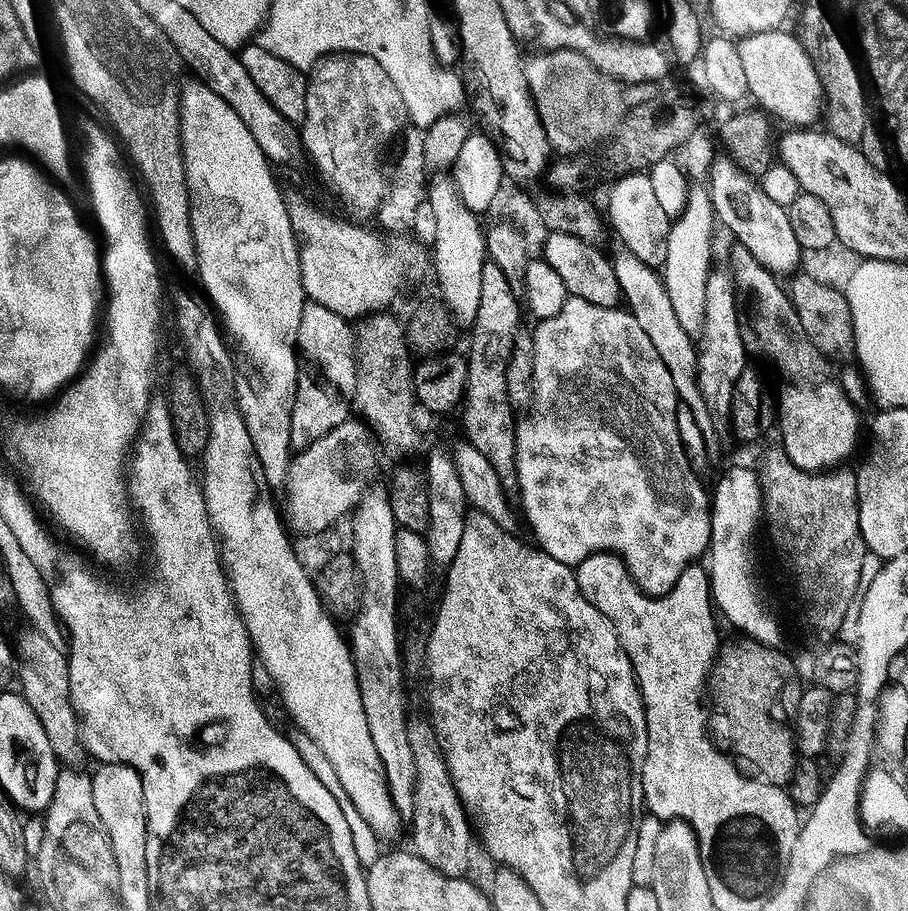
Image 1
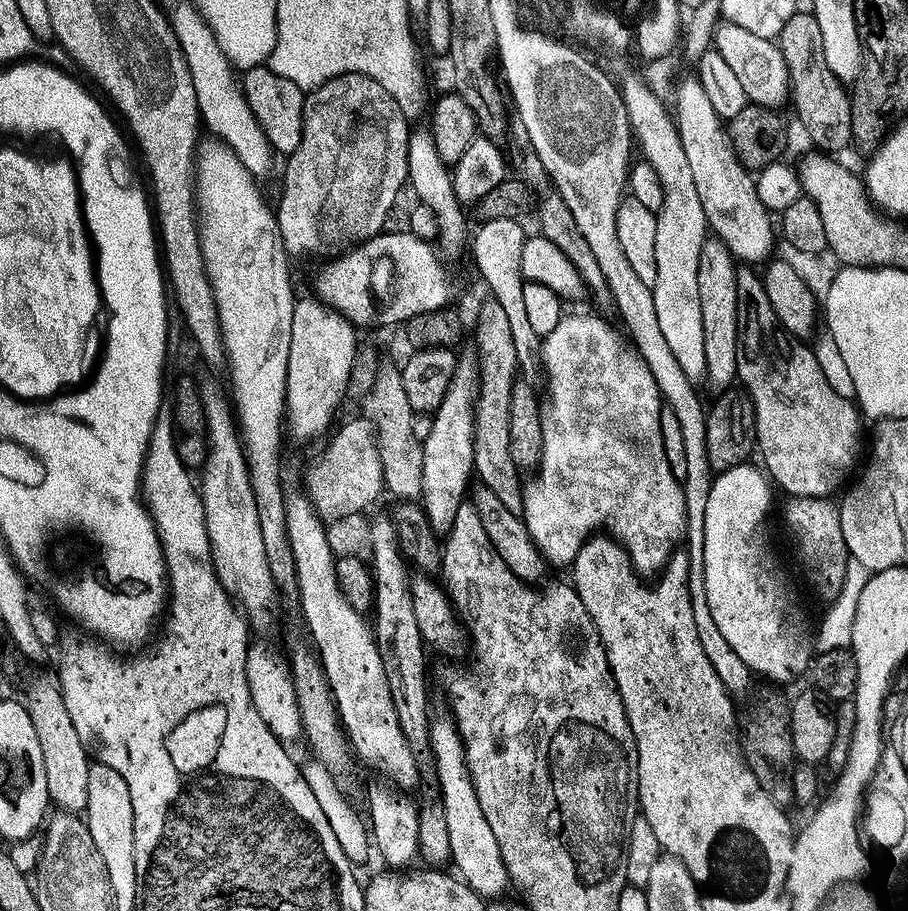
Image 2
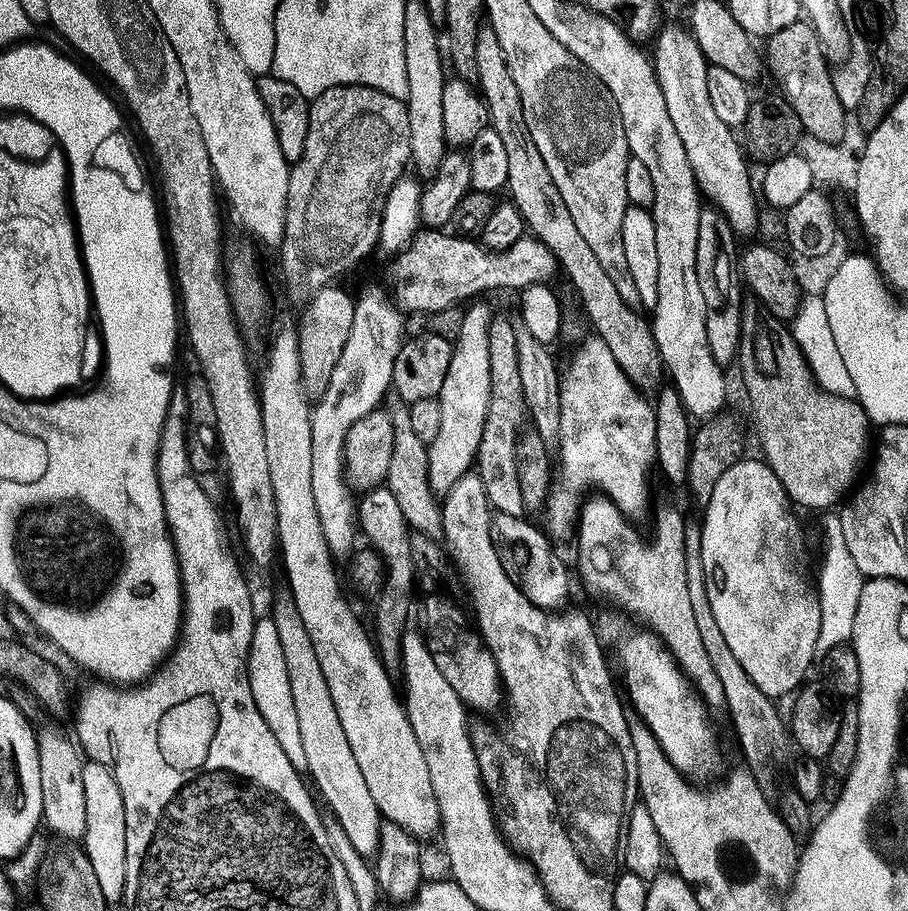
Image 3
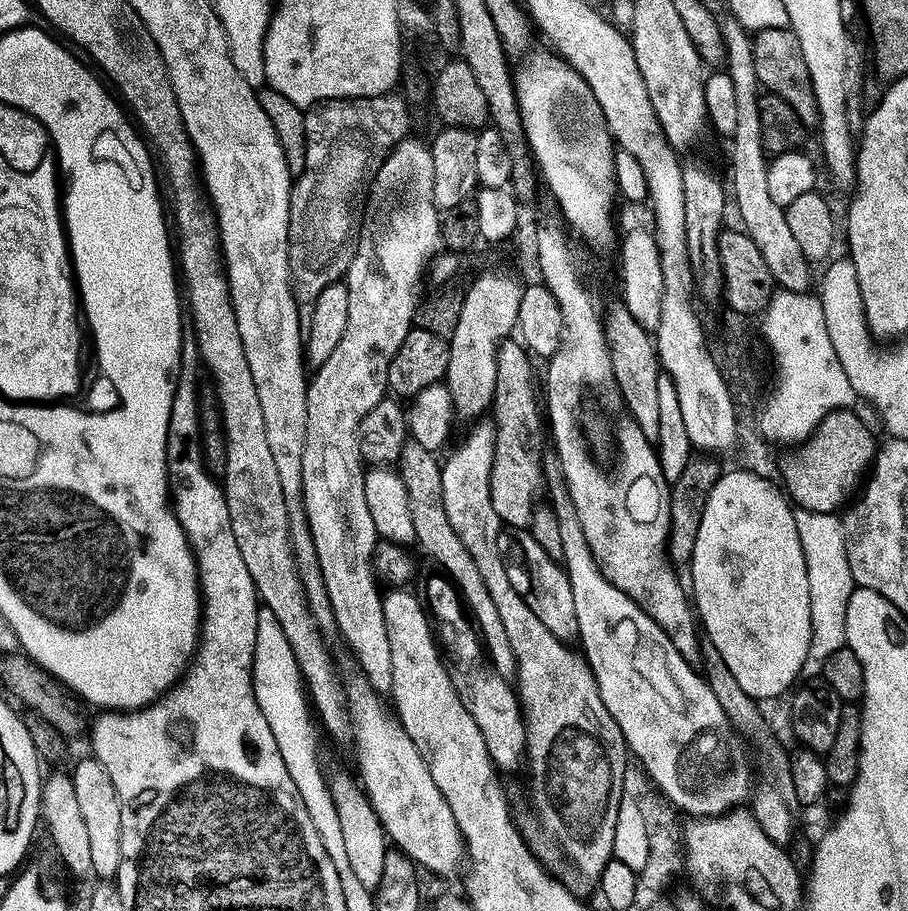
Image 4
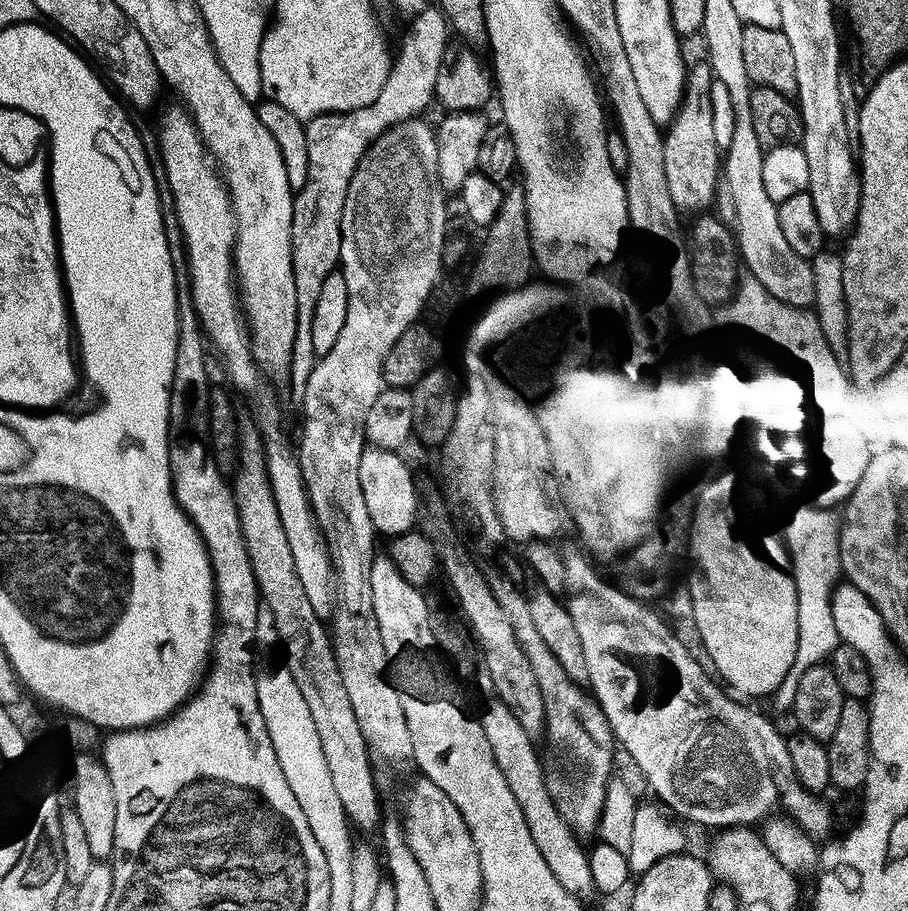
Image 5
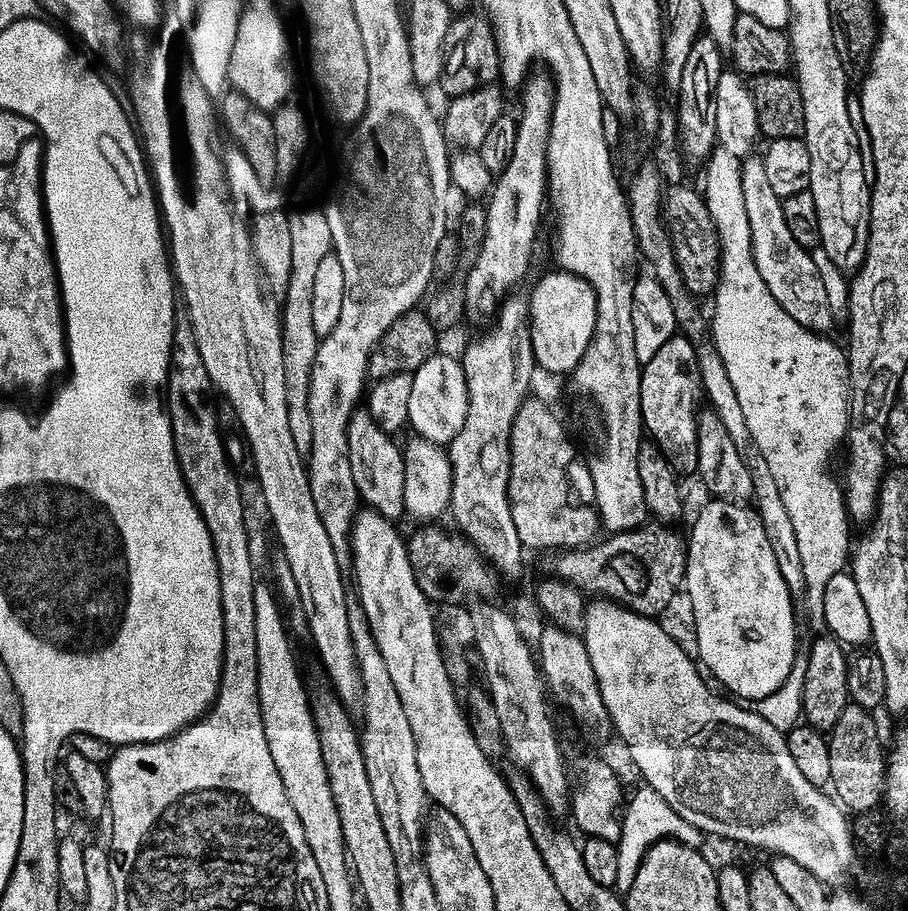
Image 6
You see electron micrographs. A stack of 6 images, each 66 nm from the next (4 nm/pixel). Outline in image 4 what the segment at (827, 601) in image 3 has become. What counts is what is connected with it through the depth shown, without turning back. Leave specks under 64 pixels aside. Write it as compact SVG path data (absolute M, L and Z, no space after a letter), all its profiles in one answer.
M805 508L796 512L798 538L806 558L806 574L810 578L810 614L812 615L812 641L804 663L803 675L816 678L821 675L834 650L845 647L846 606L854 587L850 562L844 541L844 522L831 512L811 512Z

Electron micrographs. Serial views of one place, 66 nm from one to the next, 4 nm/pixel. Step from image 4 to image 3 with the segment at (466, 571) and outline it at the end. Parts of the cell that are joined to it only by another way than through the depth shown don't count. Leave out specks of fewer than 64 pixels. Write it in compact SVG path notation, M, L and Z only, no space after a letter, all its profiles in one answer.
M399 407L391 409L390 412L394 424L394 444L393 453L390 454L390 470L386 487L393 492L409 529L412 532L421 532L427 538L440 542L444 539L440 513L442 504L428 481L428 446L422 442L422 438L418 438L418 434L414 434L414 426L410 426L408 408Z

